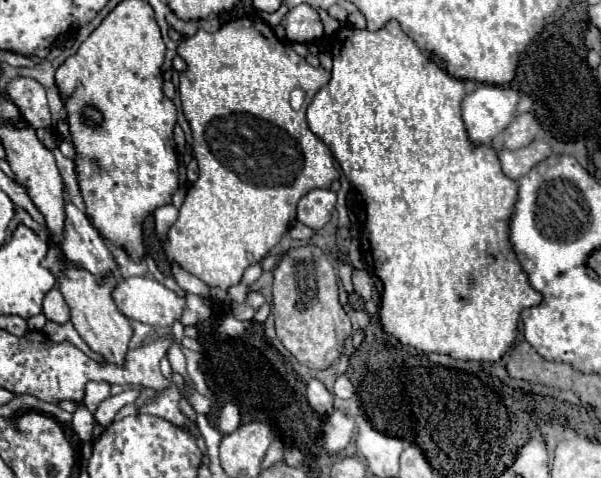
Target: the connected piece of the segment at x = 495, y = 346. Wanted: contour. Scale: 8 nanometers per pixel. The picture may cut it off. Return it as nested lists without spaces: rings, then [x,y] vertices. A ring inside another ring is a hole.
[[[389,20],[381,30],[357,30],[357,28],[341,28],[333,48],[333,76],[325,88],[321,88],[313,102],[307,108],[307,124],[333,152],[337,158],[345,178],[357,192],[357,208],[364,213],[358,213],[363,218],[361,226],[361,254],[365,264],[379,276],[383,282],[383,294],[381,294],[381,308],[379,308],[379,320],[387,334],[395,336],[401,344],[413,346],[421,352],[443,352],[457,360],[483,360],[483,362],[497,362],[503,358],[503,354],[513,346],[517,338],[517,322],[523,308],[535,306],[543,300],[541,292],[535,292],[527,280],[527,272],[523,272],[523,266],[519,258],[515,256],[509,240],[509,224],[513,216],[513,206],[517,200],[519,186],[515,180],[503,176],[503,170],[499,168],[499,154],[489,144],[475,144],[465,130],[463,118],[461,118],[461,100],[465,96],[463,80],[457,80],[449,76],[445,70],[441,70],[435,62],[429,62],[427,56],[417,48],[417,44],[401,30],[397,20]]]

